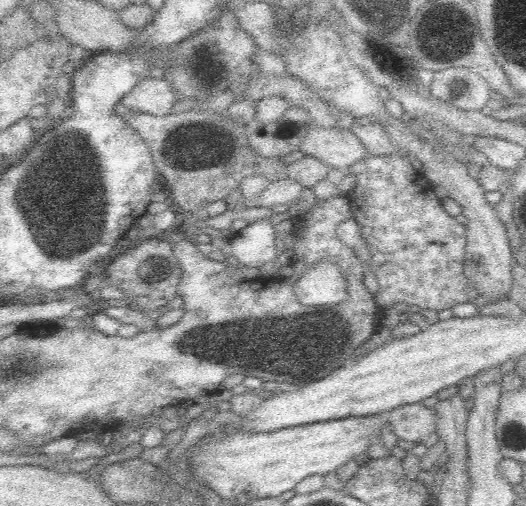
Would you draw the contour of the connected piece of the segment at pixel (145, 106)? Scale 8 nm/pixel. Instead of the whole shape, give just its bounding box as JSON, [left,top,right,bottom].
[122,77,176,115]

